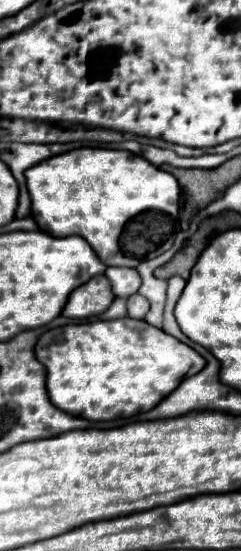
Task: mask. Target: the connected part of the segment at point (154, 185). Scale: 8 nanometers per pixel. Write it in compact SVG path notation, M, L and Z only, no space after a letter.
M82 147L30 167L26 171L26 179L32 199L32 215L38 221L40 230L54 237L84 237L104 263L144 261L172 247L172 237L178 229L180 185L170 173L154 167L140 155L118 149Z

